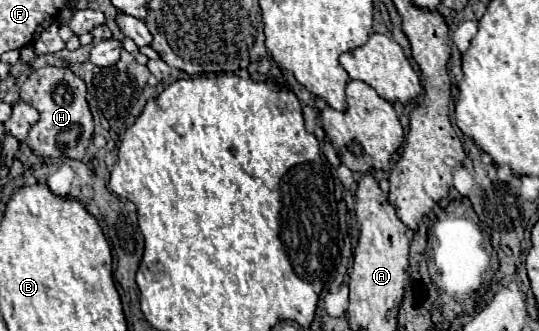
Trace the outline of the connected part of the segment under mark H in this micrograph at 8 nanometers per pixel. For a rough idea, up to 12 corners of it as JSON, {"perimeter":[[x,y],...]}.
{"perimeter":[[68,67],[28,75],[20,101],[40,113],[36,157],[82,159],[94,121]]}

